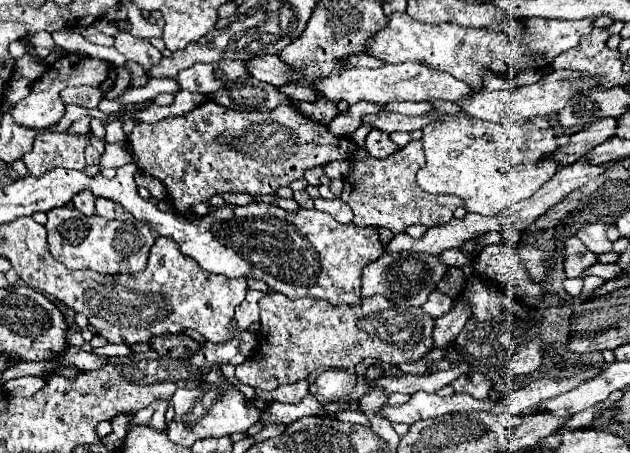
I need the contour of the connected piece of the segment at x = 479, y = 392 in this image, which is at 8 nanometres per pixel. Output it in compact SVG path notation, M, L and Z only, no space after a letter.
M473 371L473 375L461 375L461 379L457 379L457 383L451 385L455 393L469 393L477 399L485 399L491 389L491 381L479 371Z

